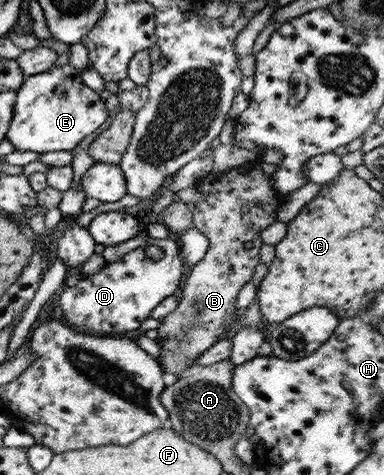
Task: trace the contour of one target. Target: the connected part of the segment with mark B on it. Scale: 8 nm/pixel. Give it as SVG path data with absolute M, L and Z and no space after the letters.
M258 161L223 173L211 171L196 181L195 189L204 199L191 206L193 227L209 238L208 251L188 275L176 309L161 320L157 329L160 339L156 341L162 348L158 362L162 364L164 373L170 371L174 375L186 373L186 368L192 362L196 363L200 354L210 349L219 339L229 335L232 323L241 313L235 305L238 292L252 279L254 269L261 263L260 247L265 243L262 242L260 233L270 224L278 222L278 209L285 200L285 195L274 188L272 174L265 173Z

